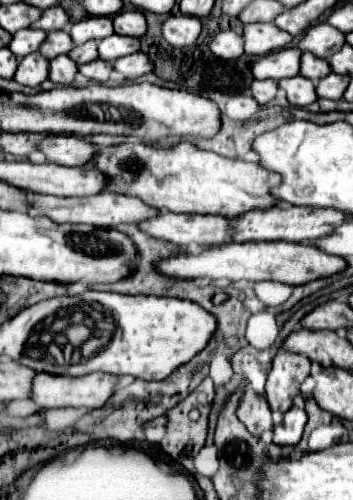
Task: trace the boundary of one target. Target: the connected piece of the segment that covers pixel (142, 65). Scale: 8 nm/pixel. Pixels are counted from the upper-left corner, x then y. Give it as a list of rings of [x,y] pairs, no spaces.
[[[142,51],[134,53],[134,55],[126,55],[126,57],[120,57],[114,61],[114,69],[120,71],[126,79],[138,79],[146,73],[152,73],[154,71],[154,63],[150,61],[150,57]]]

